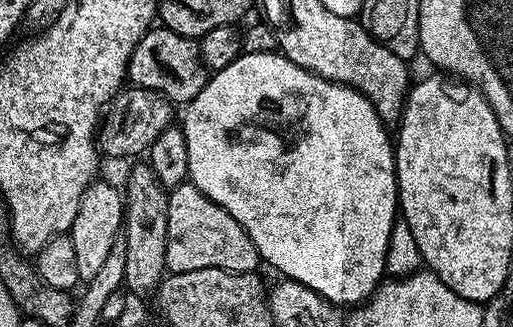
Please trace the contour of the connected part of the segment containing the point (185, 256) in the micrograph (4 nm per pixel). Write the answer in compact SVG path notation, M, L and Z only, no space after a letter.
M187 182L173 189L166 201L166 213L168 214L166 266L171 273L191 272L192 270L204 270L205 268L219 268L225 272L259 271L258 247L252 242L252 238L248 238L248 234L242 229L240 222L236 222L236 218L232 218L232 214L228 214L228 210L216 206L216 202L209 200L195 184Z

